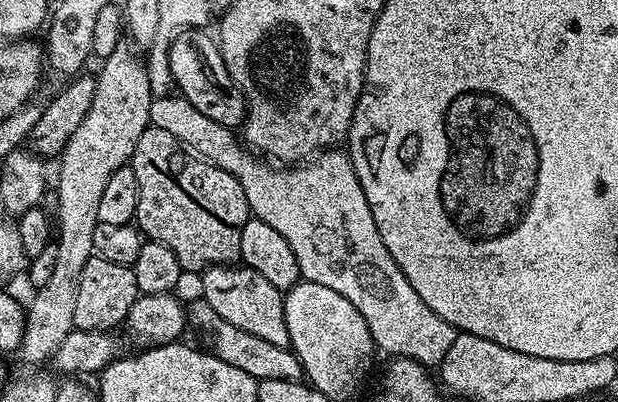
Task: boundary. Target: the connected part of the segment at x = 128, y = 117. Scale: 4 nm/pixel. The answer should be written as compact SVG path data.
M120 44L113 52L113 56L102 59L99 74L94 75L95 91L93 92L93 104L89 104L89 112L85 116L85 120L81 120L81 124L77 128L77 132L73 132L73 136L69 140L69 144L65 144L62 154L57 159L59 165L59 218L57 214L57 241L54 243L57 248L57 264L53 264L53 276L49 276L49 280L45 280L43 286L38 287L34 291L35 295L28 301L25 306L27 319L25 320L25 336L21 347L21 355L31 366L39 366L42 362L50 363L55 357L55 353L61 348L61 340L65 340L65 336L69 336L69 332L75 329L75 321L73 320L73 308L77 308L77 284L81 272L85 268L85 264L95 254L93 248L93 228L97 228L99 217L97 216L97 207L101 205L101 195L105 193L105 184L109 184L109 176L113 176L113 172L117 172L117 168L128 165L133 156L133 152L137 148L137 140L141 140L141 132L145 132L149 125L149 108L151 107L151 99L153 97L150 90L149 76L147 75L146 61L137 55L131 54L132 47L127 44Z

